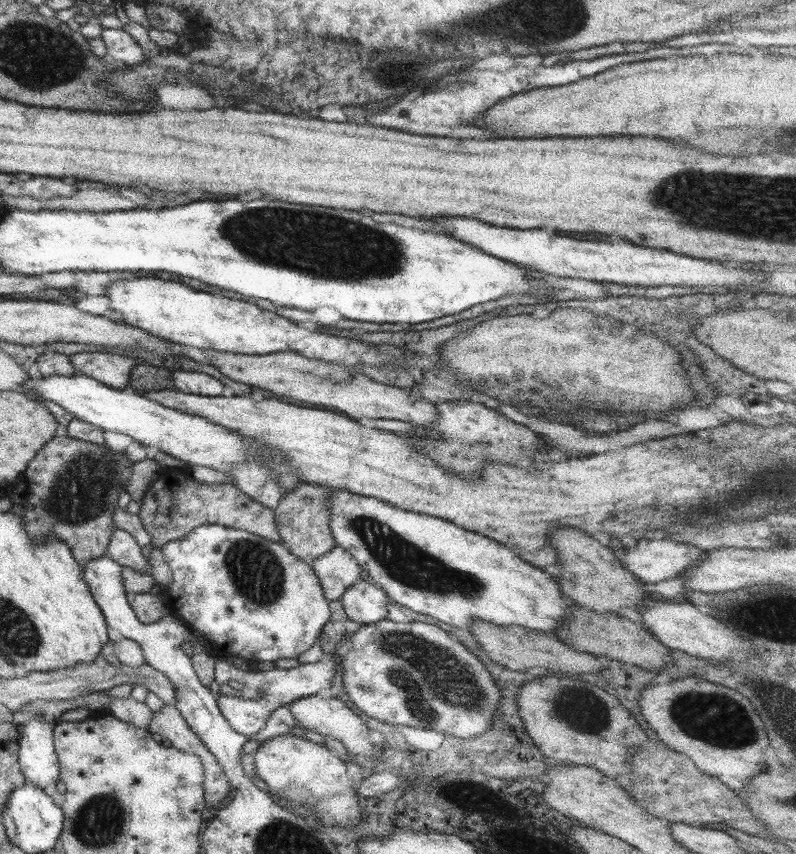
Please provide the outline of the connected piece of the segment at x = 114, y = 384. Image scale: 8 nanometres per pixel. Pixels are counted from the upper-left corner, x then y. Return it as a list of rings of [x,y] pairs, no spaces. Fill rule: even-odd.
[[[78,352],[69,356],[69,360],[75,374],[91,377],[93,380],[97,380],[113,389],[128,389],[130,372],[135,365],[134,360],[126,356],[94,352]]]

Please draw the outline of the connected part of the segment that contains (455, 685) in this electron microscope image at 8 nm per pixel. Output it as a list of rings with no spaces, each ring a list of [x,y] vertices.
[[[384,619],[361,626],[348,637],[352,647],[341,655],[344,691],[368,717],[384,724],[447,732],[461,738],[461,742],[491,728],[494,712],[500,705],[500,690],[478,658],[441,628],[423,622],[397,623]]]

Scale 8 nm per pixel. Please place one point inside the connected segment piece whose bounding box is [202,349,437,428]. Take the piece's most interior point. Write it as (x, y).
(325, 384)

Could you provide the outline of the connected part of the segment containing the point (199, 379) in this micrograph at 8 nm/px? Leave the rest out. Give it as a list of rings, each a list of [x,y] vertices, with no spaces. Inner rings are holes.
[[[172,371],[172,383],[178,391],[197,396],[221,396],[223,384],[212,376],[193,371]]]

